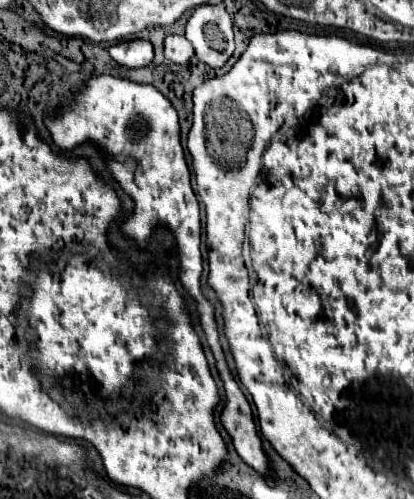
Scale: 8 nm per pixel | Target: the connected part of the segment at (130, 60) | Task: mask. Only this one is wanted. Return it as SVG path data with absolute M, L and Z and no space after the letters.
M145 39L123 41L109 47L109 55L113 61L125 67L145 67L153 59L153 45Z

